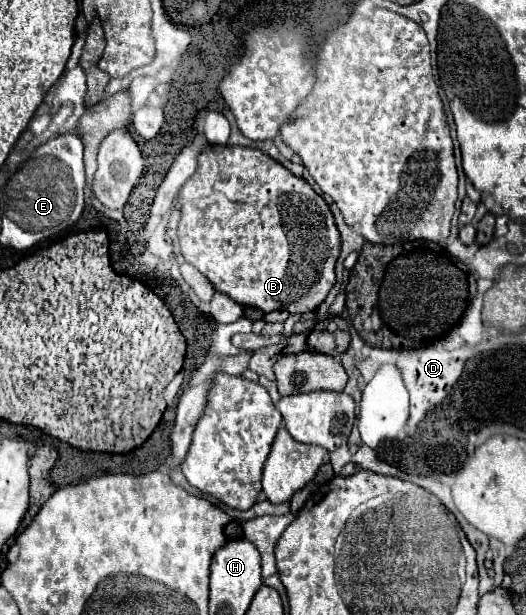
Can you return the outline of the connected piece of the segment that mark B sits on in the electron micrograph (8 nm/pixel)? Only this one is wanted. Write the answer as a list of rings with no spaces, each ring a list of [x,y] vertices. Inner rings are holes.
[[[208,144],[198,156],[194,176],[182,186],[176,200],[182,212],[178,222],[180,252],[218,292],[262,312],[286,310],[304,314],[316,310],[326,300],[336,282],[334,266],[340,256],[340,232],[328,204],[304,178],[294,176],[258,148]]]

